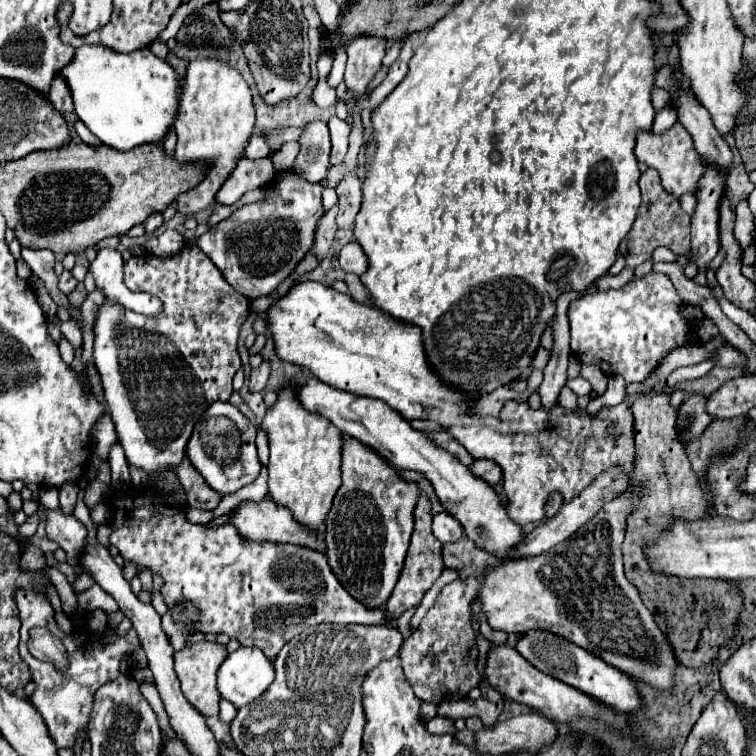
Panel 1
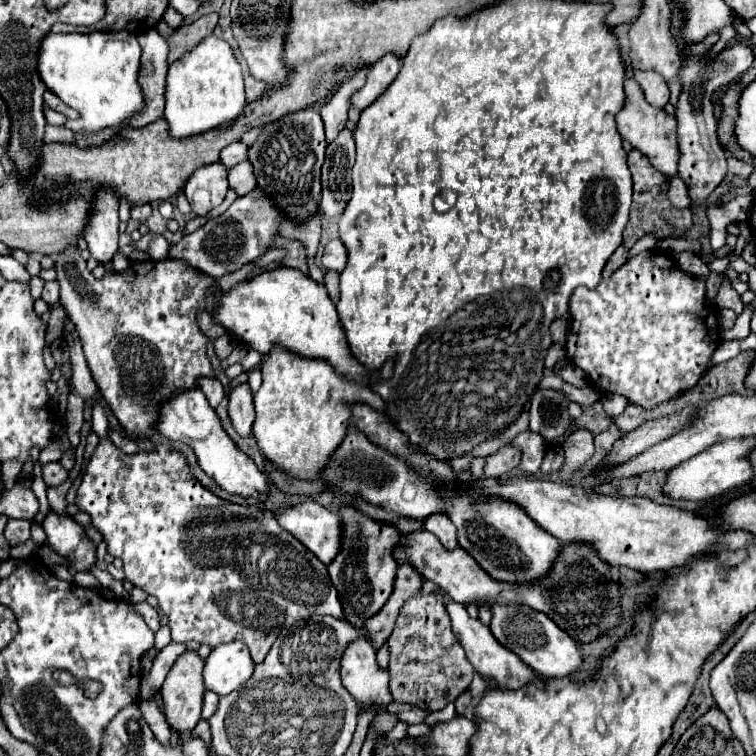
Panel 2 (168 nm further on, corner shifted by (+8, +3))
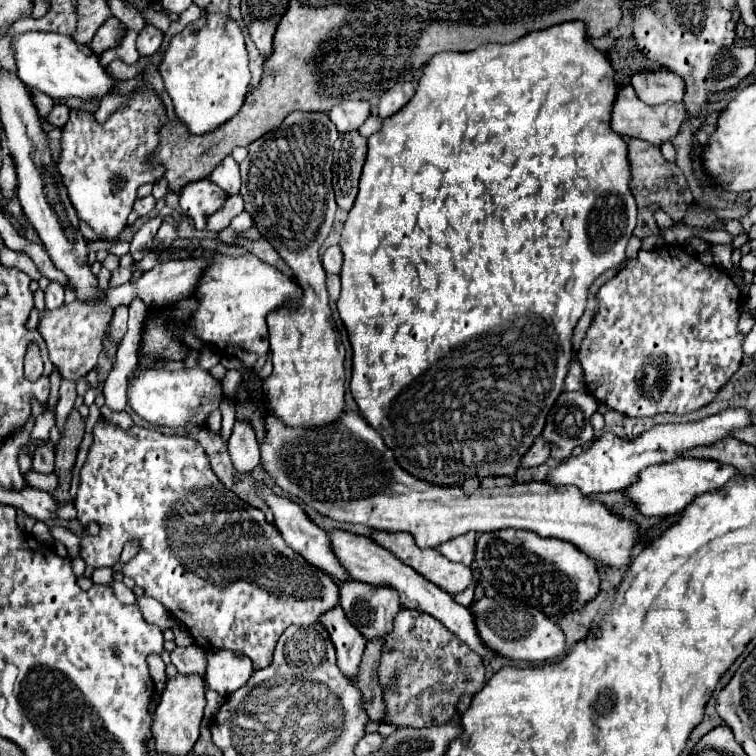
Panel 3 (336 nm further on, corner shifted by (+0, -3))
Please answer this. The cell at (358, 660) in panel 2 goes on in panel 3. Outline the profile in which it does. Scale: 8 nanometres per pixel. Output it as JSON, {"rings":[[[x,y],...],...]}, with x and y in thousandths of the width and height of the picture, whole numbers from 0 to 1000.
{"rings":[[[446,799],[435,810],[425,812],[422,823],[430,828],[430,833],[435,836],[435,844],[443,854],[446,881],[451,884],[451,889],[456,894],[467,894],[467,889],[472,889],[472,876],[478,876],[485,849],[472,836],[472,831],[459,820],[451,799]]]}

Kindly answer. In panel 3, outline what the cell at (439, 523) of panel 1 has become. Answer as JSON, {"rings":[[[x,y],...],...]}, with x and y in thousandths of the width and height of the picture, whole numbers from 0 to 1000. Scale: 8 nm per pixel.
{"rings":[[[618,704],[618,706],[610,706],[610,709],[602,709],[602,712],[591,714],[589,720],[581,722],[581,728],[594,741],[620,749],[626,743],[628,720],[631,720],[631,706],[628,704]]]}

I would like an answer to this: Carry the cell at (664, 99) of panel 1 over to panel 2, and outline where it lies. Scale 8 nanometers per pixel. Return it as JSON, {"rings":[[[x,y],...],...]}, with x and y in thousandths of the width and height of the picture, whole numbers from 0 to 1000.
{"rings":[[[829,103],[827,106],[827,122],[829,122],[829,140],[824,140],[824,146],[813,153],[816,159],[816,172],[824,180],[824,185],[829,185],[840,198],[851,201],[858,214],[874,228],[880,230],[882,238],[896,233],[896,220],[898,220],[898,190],[896,190],[896,159],[888,156],[880,146],[861,140],[853,132],[853,124],[848,119],[848,114],[843,111],[840,103]]]}

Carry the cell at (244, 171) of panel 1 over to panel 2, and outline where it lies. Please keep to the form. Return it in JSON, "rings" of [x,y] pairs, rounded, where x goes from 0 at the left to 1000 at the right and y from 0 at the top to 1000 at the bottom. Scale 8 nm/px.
{"rings":[[[290,214],[263,222],[258,230],[253,230],[245,243],[245,259],[261,286],[271,286],[295,267],[303,249],[300,230],[303,225]]]}

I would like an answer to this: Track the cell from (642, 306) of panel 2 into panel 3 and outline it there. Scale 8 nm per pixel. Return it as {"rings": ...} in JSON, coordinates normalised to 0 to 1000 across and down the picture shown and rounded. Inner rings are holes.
{"rings":[[[869,328],[864,333],[845,331],[840,341],[829,341],[819,360],[803,370],[792,386],[792,413],[763,466],[771,487],[776,516],[808,542],[835,553],[869,548],[911,548],[938,534],[962,503],[978,489],[983,476],[983,450],[975,426],[980,418],[980,386],[962,360],[948,352],[930,349],[919,336],[901,328]],[[858,481],[872,481],[864,495],[877,497],[874,529],[864,529],[866,508],[851,505]]]}

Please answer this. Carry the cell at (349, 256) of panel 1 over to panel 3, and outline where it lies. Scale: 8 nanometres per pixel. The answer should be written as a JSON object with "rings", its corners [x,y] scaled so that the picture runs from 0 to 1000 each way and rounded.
{"rings":[[[435,325],[435,328],[427,333],[425,344],[427,344],[427,354],[430,354],[430,360],[448,362],[451,349],[454,349],[454,336],[451,336],[448,325]]]}

